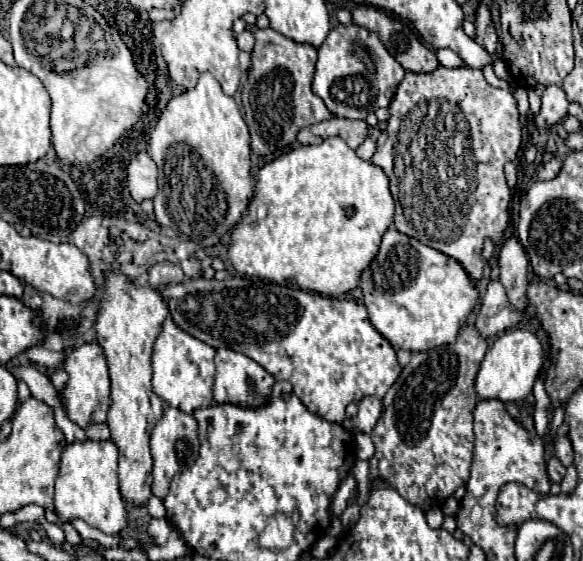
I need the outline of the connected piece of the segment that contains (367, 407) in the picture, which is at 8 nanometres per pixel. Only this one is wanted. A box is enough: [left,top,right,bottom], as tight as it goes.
[355,397,382,434]

